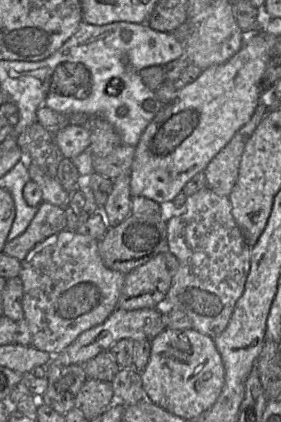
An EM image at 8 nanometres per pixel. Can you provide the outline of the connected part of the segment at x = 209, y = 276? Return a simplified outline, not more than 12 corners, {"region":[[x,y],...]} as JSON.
{"region":[[206,187],[166,220],[179,267],[163,314],[215,338],[250,271],[227,197]]}

